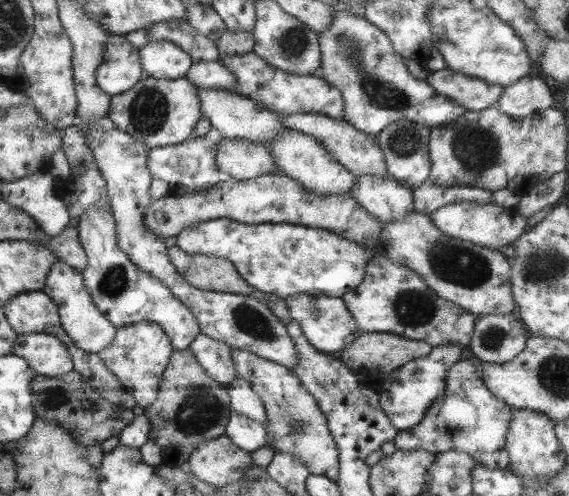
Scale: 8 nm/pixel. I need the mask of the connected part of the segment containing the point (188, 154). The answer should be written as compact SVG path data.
M191 138L172 147L156 147L148 151L148 171L152 180L162 180L170 186L180 186L187 192L206 192L216 188L226 178L216 166L218 143L210 138Z

